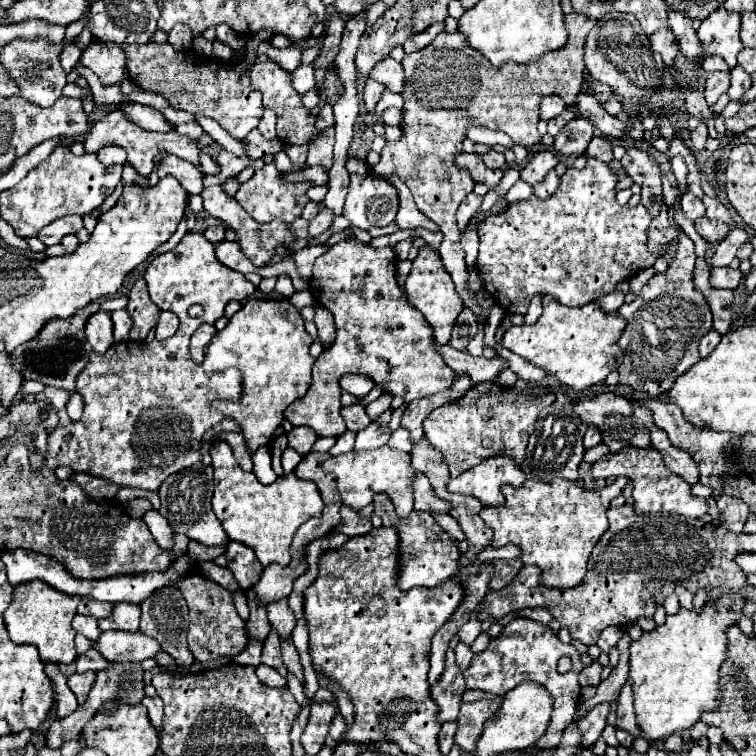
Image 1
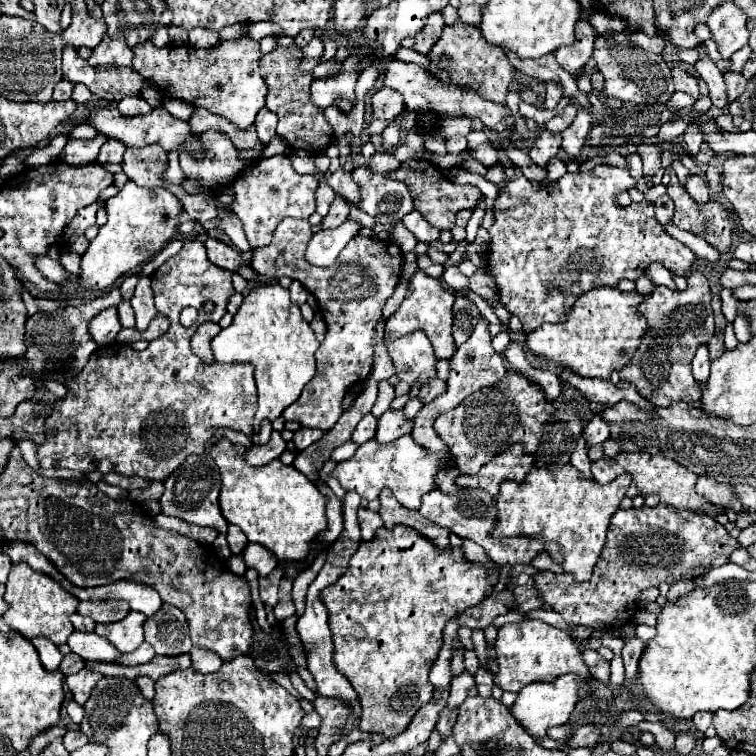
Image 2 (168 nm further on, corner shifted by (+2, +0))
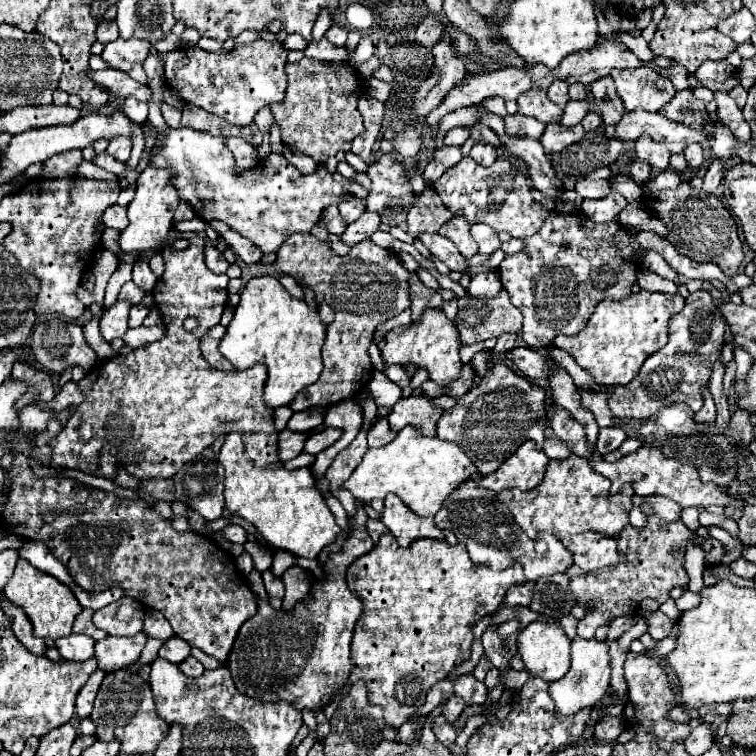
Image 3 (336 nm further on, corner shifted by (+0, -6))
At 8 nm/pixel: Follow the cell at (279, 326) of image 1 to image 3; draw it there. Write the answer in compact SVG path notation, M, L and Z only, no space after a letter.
M263 275L251 279L241 291L241 301L235 307L235 317L227 327L219 351L237 369L247 369L255 363L267 365L269 379L265 385L265 403L277 409L287 405L303 387L319 379L323 371L321 347L325 335L327 327L317 309L289 295L277 277Z

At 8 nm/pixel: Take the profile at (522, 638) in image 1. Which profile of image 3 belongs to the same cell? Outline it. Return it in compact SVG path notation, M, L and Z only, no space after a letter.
M555 619L529 623L517 637L517 649L527 673L545 681L561 679L569 671L569 643L571 639Z

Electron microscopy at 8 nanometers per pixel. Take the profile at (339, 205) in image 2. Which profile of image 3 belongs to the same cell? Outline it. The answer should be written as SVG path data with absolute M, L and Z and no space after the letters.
M363 199L343 201L343 203L339 203L339 211L341 211L341 217L343 217L347 223L353 223L353 221L359 219L359 215L365 211L365 203L363 203Z

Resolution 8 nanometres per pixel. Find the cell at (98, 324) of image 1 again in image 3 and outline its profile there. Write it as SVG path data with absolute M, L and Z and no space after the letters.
M115 301L101 317L99 321L99 329L101 329L101 335L111 341L115 337L123 337L125 331L127 331L127 319L129 319L129 309L131 309L131 303L127 301Z

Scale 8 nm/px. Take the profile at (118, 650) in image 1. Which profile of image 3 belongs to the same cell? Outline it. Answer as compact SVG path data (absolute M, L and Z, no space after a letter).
M69 635L69 637L61 637L55 641L57 651L61 653L63 659L71 659L71 661L85 661L89 657L93 657L93 639L87 635Z

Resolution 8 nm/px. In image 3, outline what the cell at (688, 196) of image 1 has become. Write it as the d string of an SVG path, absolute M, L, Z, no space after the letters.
M713 161L705 173L705 181L703 181L703 189L705 191L715 191L723 179L723 171L725 171L725 163L723 161Z

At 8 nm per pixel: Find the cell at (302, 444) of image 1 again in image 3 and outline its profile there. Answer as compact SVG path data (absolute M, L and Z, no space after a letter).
M327 427L327 429L323 429L323 431L317 431L317 433L313 433L313 435L307 439L303 451L305 451L305 453L311 453L311 455L317 455L317 453L321 453L323 449L331 447L341 435L343 435L343 431L341 431L341 429L335 429L335 427Z

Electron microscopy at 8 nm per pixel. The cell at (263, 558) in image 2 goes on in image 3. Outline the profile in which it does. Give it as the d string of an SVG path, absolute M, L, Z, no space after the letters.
M279 551L279 553L275 553L273 555L273 573L275 575L283 575L285 573L285 569L289 569L289 567L293 567L297 563L297 557L295 557L295 553L291 553L291 551Z

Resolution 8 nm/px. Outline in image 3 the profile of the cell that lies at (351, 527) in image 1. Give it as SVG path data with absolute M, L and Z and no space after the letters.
M369 519L369 521L367 521L367 533L369 533L369 537L377 543L379 537L381 537L383 533L387 533L387 527L385 527L381 521L373 521L373 519Z

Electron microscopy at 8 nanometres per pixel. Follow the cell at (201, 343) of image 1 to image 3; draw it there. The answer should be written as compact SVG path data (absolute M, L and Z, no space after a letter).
M223 325L211 327L205 333L205 337L201 339L201 351L203 351L203 357L209 361L211 367L223 369L223 371L235 371L235 367L219 353L219 341L223 339L223 335L225 335L225 327Z

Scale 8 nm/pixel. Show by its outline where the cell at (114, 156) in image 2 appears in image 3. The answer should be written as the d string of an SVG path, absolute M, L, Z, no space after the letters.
M117 135L115 139L109 141L109 147L107 147L105 153L113 155L115 159L119 159L119 161L125 163L125 161L129 159L129 155L131 155L131 147L133 147L131 137L127 137L127 135Z

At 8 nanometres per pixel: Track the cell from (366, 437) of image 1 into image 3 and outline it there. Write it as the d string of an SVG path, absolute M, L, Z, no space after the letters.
M419 393L419 395L411 395L411 397L401 397L395 405L389 419L391 431L397 433L407 425L417 425L423 435L435 435L437 429L437 421L443 415L443 409L437 407L431 397Z

